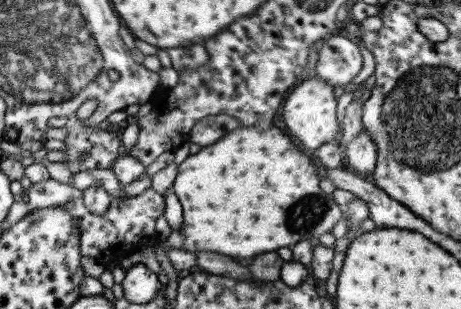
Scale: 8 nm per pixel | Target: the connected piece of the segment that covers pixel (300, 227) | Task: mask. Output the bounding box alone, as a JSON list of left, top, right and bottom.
[161,129,342,257]

